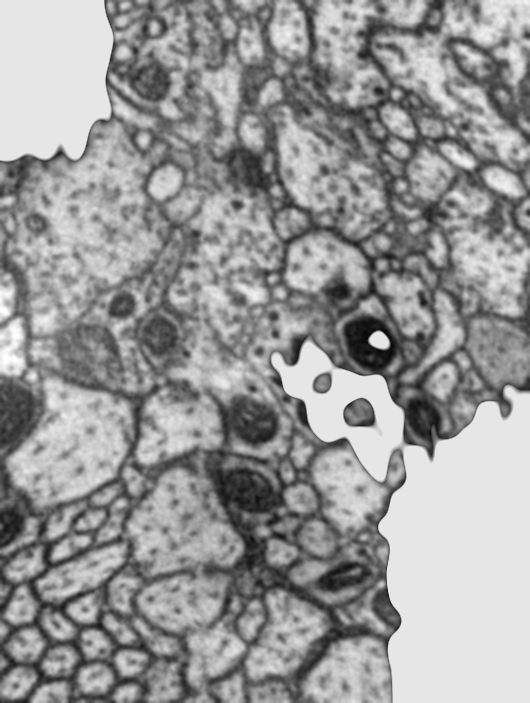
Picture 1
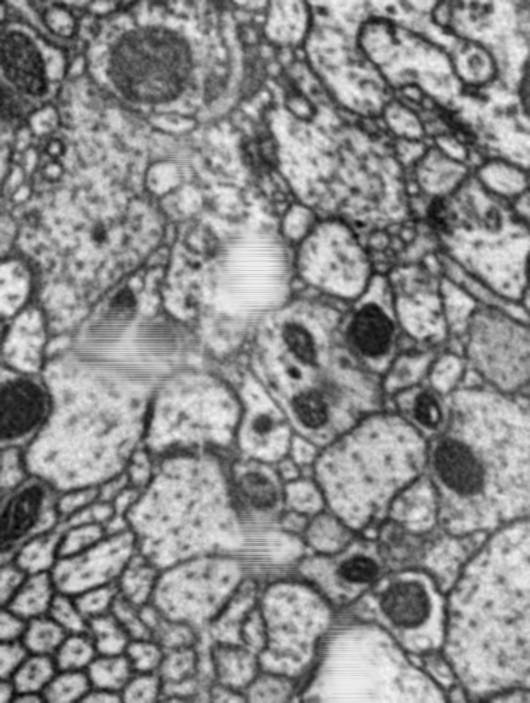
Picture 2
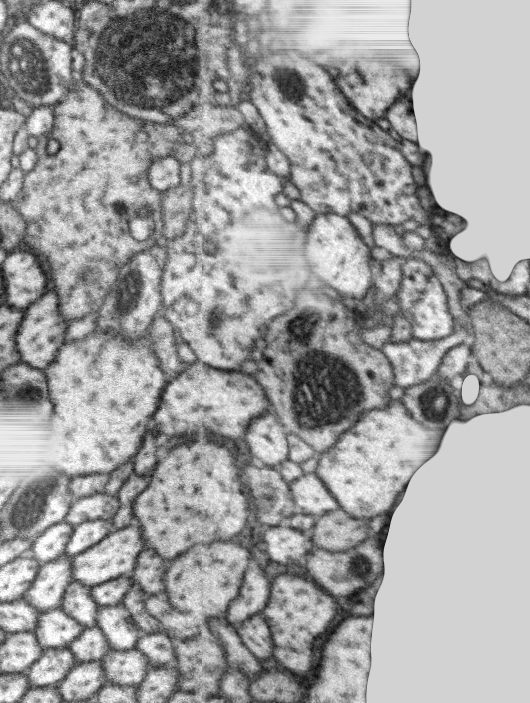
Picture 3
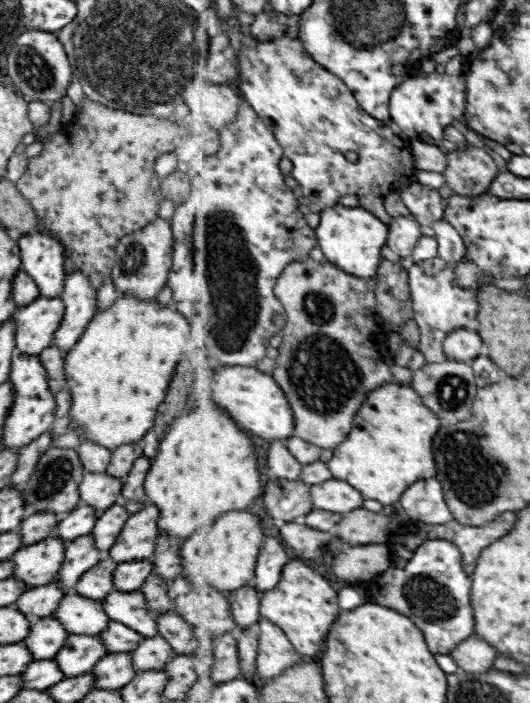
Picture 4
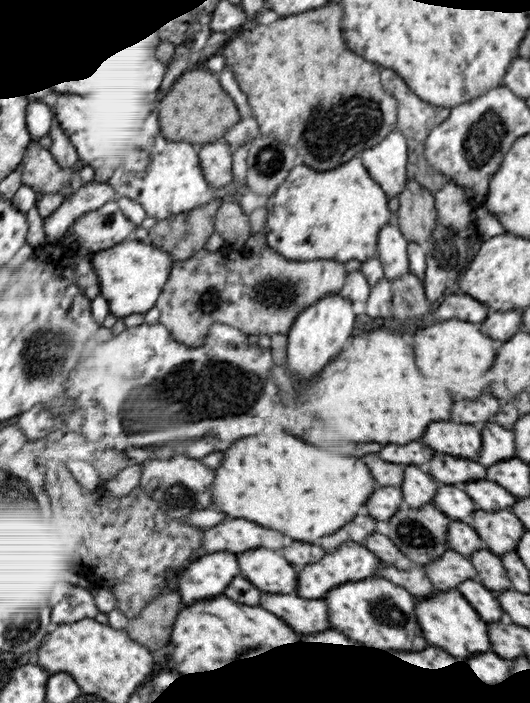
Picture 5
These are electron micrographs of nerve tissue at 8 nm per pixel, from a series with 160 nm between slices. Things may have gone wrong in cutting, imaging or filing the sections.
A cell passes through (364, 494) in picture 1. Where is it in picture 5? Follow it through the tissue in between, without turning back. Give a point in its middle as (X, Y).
(336, 212)

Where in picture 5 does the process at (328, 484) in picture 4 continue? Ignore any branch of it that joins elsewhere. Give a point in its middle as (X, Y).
(391, 243)

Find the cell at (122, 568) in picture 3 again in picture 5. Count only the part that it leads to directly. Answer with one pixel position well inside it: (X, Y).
(464, 441)

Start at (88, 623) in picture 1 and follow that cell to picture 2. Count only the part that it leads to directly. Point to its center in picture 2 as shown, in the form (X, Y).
(95, 602)

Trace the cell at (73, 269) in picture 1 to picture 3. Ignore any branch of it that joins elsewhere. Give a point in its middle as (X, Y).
(76, 205)

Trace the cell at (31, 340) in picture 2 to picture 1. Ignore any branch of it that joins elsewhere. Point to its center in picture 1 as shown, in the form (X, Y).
(5, 355)

